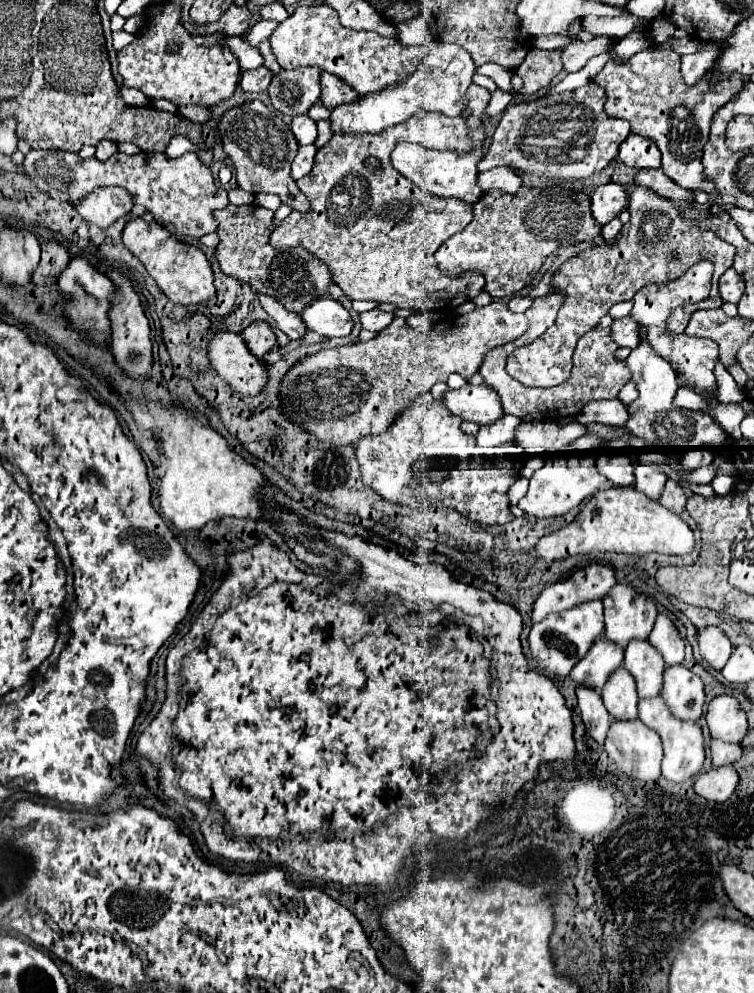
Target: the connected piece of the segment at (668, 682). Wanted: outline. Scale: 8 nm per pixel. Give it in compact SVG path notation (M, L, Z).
M682 664L668 666L664 670L664 686L660 694L674 716L690 722L698 722L698 718L702 716L704 684Z

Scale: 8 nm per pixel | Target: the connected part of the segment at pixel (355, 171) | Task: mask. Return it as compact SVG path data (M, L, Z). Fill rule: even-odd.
M422 110L422 114L412 114L404 123L403 127L398 124L380 134L334 134L314 156L310 174L298 180L298 188L310 200L312 212L292 212L284 218L274 228L270 244L274 248L306 248L330 268L334 282L354 300L392 302L398 308L412 308L416 312L430 308L452 310L478 296L484 278L478 272L466 272L466 276L454 278L446 276L438 268L434 252L472 222L472 212L462 202L436 198L408 182L390 164L390 154L400 142L422 144L432 150L454 150L457 154L469 153L472 142L462 118ZM424 118L436 120L426 122L423 128ZM436 130L438 136L432 134ZM370 156L378 158L382 168L370 170L364 164Z

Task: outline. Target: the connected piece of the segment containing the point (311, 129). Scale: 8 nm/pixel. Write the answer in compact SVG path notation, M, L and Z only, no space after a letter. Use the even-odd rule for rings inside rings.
M306 114L304 116L294 116L292 122L290 122L290 130L294 132L296 142L300 146L314 144L314 140L316 140L316 122Z

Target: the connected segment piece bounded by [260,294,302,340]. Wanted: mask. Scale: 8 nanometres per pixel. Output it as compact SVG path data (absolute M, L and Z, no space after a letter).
M260 294L262 308L278 322L278 328L290 338L290 340L302 340L302 318L294 312L288 312L276 298Z

